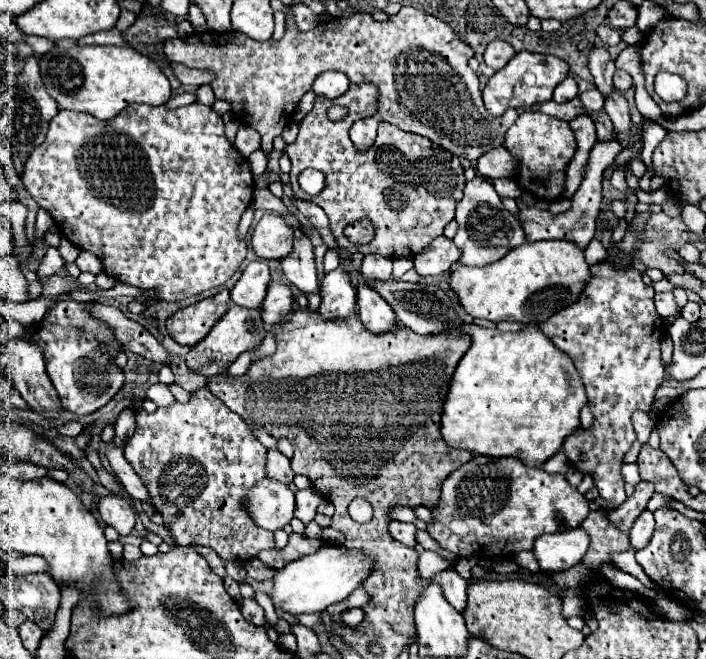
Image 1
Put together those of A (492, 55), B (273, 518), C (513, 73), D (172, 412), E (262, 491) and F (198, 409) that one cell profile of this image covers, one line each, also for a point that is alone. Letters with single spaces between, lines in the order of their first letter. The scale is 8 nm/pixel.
A
B E
C
D F

